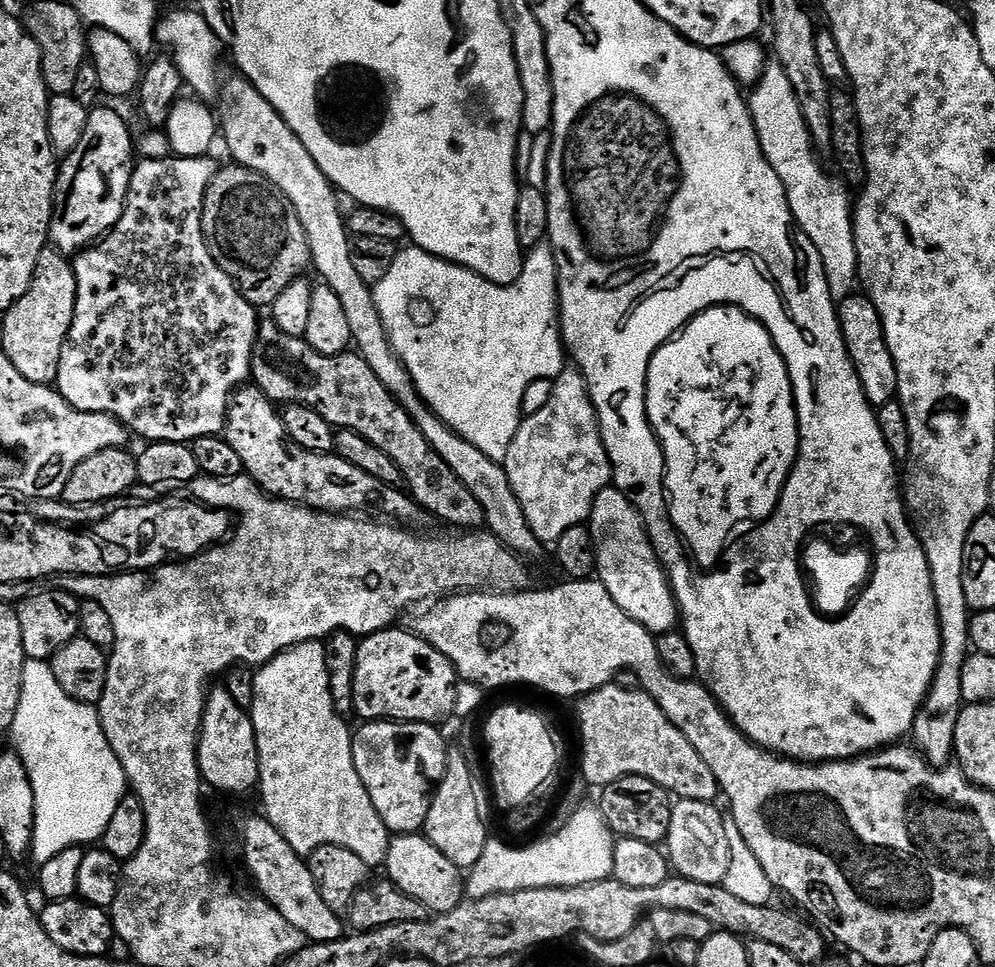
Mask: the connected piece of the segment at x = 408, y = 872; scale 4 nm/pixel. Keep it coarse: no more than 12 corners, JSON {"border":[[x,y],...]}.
{"border":[[423,834],[388,841],[387,879],[434,914],[466,880]]}

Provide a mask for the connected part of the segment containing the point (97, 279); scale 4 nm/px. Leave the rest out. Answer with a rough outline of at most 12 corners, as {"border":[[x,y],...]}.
{"border":[[141,159],[72,260],[55,387],[144,442],[218,436],[257,309],[218,164]]}

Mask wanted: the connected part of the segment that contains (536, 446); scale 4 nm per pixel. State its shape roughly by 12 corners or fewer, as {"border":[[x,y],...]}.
{"border":[[579,368],[521,419],[502,463],[541,542],[612,484]]}

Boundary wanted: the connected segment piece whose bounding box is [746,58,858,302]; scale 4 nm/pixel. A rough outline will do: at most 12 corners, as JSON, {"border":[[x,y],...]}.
{"border":[[775,58],[747,97],[832,299],[858,288],[850,200],[816,161]]}

